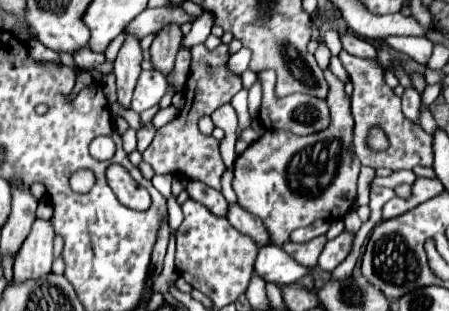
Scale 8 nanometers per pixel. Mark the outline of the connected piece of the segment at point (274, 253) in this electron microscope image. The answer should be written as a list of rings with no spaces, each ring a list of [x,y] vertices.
[[[266,244],[266,248],[258,248],[254,272],[258,272],[258,276],[262,276],[266,282],[290,284],[306,276],[310,270],[296,264],[280,246]]]

